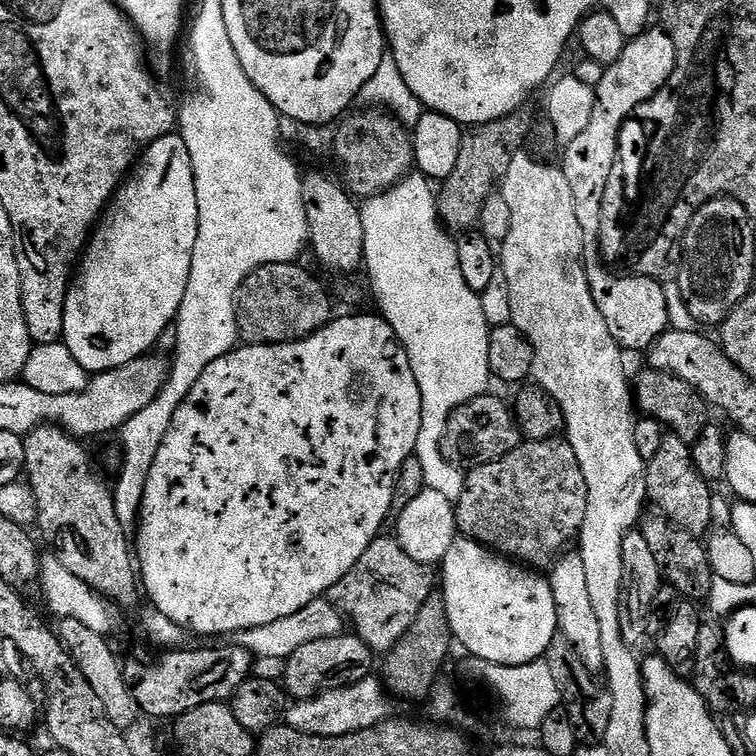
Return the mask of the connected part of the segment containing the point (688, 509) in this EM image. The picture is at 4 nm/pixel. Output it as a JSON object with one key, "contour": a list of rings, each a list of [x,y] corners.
{"contour":[[[666,434],[654,455],[644,465],[644,490],[649,501],[657,504],[659,515],[686,532],[701,534],[712,520],[712,492],[692,461],[689,441],[679,434]]]}

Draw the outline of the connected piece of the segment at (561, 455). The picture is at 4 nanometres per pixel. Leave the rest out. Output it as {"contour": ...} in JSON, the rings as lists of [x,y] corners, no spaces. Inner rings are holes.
{"contour":[[[567,439],[530,440],[489,464],[475,465],[465,475],[464,489],[454,507],[461,537],[476,540],[493,552],[533,570],[544,570],[571,545],[568,544],[571,540],[573,543],[579,537],[586,514],[586,486]]]}

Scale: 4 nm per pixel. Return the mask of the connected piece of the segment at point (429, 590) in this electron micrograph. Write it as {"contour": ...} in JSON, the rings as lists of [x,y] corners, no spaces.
{"contour":[[[384,534],[370,542],[366,554],[358,558],[358,562],[332,587],[330,593],[332,603],[346,617],[351,631],[359,636],[362,642],[366,642],[366,646],[376,654],[387,654],[404,637],[406,630],[410,630],[414,618],[418,618],[422,602],[426,602],[426,598],[434,592],[432,576],[428,573],[431,572],[429,565],[414,562],[414,558],[410,558],[410,554],[402,550],[399,540],[388,536]]]}

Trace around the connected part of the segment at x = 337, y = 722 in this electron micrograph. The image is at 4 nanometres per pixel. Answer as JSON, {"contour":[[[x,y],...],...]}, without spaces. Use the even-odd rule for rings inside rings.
{"contour":[[[379,679],[359,680],[357,684],[345,688],[319,692],[309,700],[295,701],[287,709],[286,724],[294,730],[302,730],[302,734],[315,736],[354,734],[354,730],[366,730],[366,726],[374,726],[378,722],[389,719],[388,700],[390,701],[389,693]]]}

